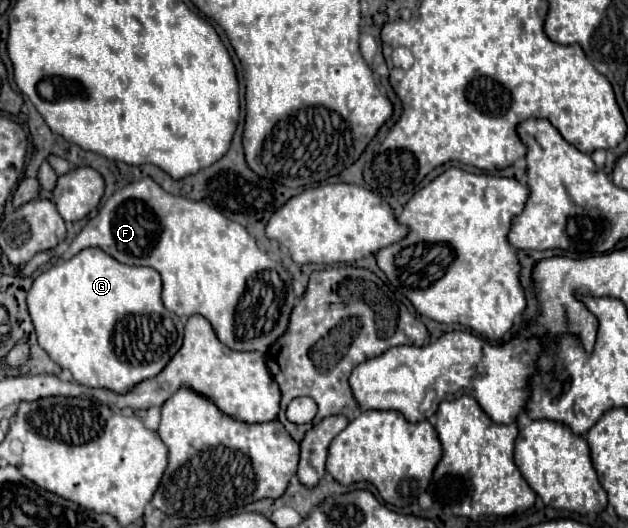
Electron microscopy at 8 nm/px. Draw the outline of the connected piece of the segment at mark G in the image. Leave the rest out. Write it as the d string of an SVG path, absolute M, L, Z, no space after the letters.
M85 248L79 254L75 254L71 260L57 262L49 270L41 272L33 280L31 290L27 292L27 308L29 308L29 316L31 316L31 322L33 322L33 328L35 328L37 342L49 354L49 358L55 364L59 364L61 368L69 370L71 376L79 384L95 386L95 388L109 388L109 390L119 392L119 394L127 392L129 388L133 388L133 384L137 384L141 380L147 380L147 378L157 376L163 370L163 366L171 360L171 356L181 348L181 342L183 342L183 322L181 322L181 318L177 314L169 312L163 306L163 302L161 302L161 276L159 276L159 272L153 270L153 268L147 268L147 266L127 266L127 264L121 264L121 262L113 260L109 254L101 252L101 248Z

